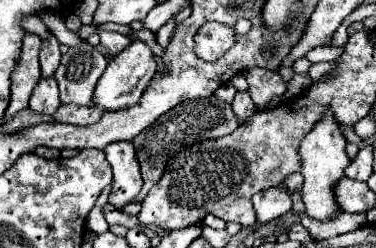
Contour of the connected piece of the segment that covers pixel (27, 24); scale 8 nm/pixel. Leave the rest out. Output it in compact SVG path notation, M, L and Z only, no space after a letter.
M36 16L24 17L21 21L21 26L26 32L37 34L42 40L48 38L50 32L48 28L43 24L41 19Z

